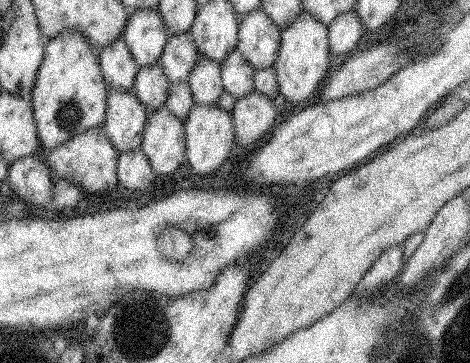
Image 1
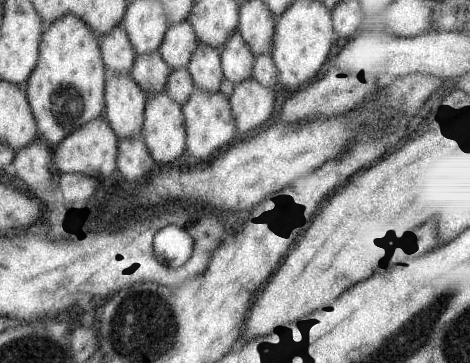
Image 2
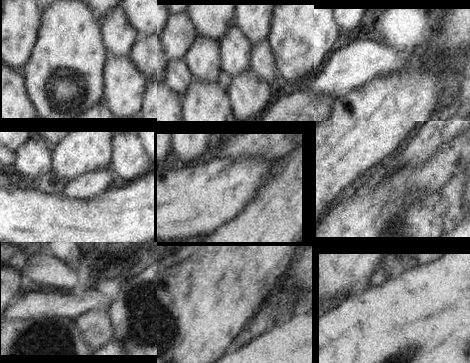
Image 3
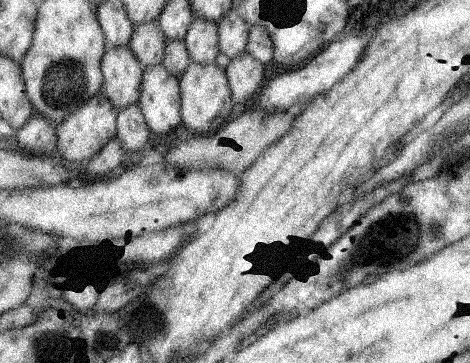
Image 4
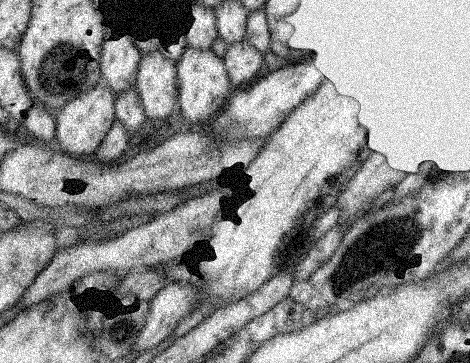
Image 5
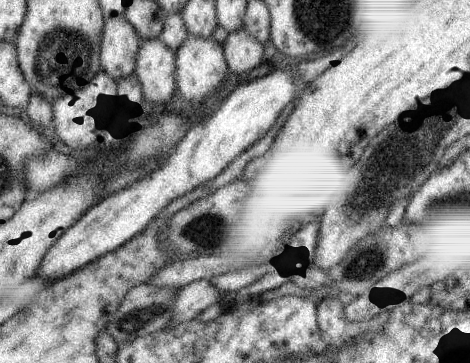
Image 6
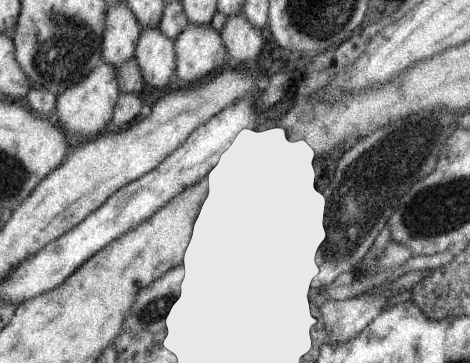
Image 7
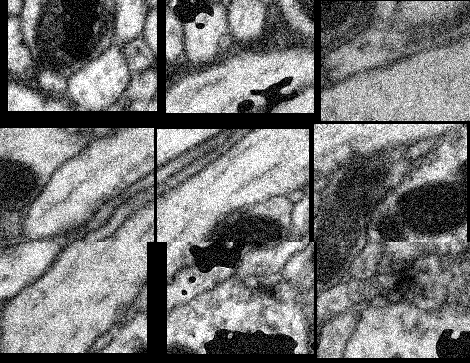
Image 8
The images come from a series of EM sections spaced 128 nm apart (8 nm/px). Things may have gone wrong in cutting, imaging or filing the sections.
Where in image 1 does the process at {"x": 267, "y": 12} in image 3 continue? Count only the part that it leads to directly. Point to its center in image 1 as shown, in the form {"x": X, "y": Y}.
{"x": 258, "y": 37}

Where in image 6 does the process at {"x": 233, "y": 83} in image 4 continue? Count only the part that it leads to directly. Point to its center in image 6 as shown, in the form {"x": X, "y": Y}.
{"x": 243, "y": 54}

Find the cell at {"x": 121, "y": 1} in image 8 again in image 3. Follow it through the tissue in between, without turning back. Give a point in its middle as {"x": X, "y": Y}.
{"x": 124, "y": 83}

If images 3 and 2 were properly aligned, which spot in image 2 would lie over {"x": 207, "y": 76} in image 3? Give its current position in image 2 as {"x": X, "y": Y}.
{"x": 207, "y": 72}

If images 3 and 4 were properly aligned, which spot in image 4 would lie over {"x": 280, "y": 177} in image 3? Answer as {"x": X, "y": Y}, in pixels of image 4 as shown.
{"x": 292, "y": 165}

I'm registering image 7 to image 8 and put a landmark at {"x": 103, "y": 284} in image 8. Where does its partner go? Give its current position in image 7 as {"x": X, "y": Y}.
{"x": 113, "y": 295}

